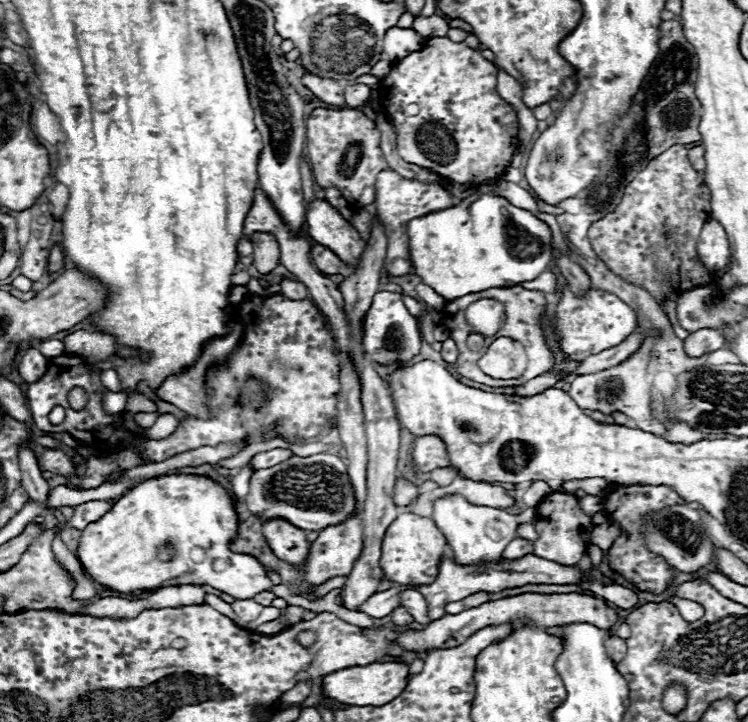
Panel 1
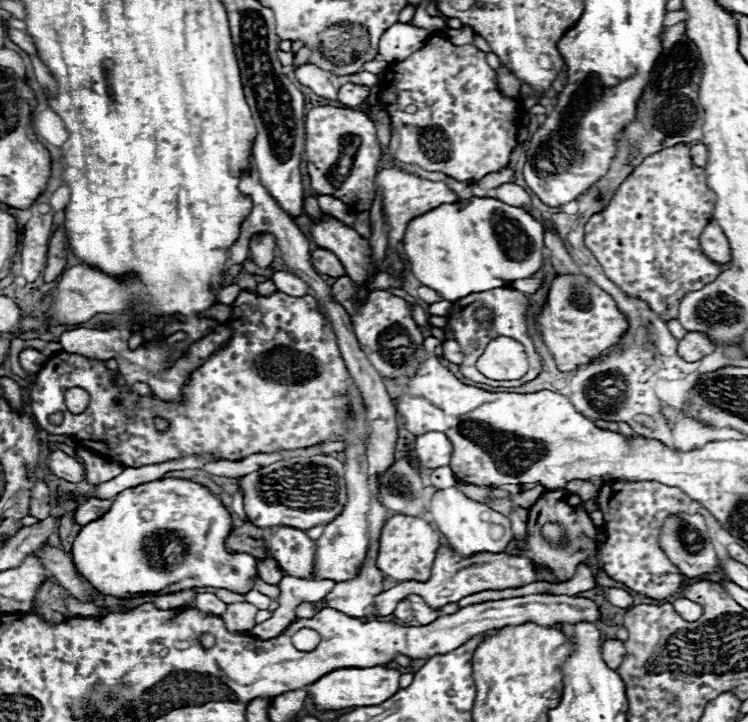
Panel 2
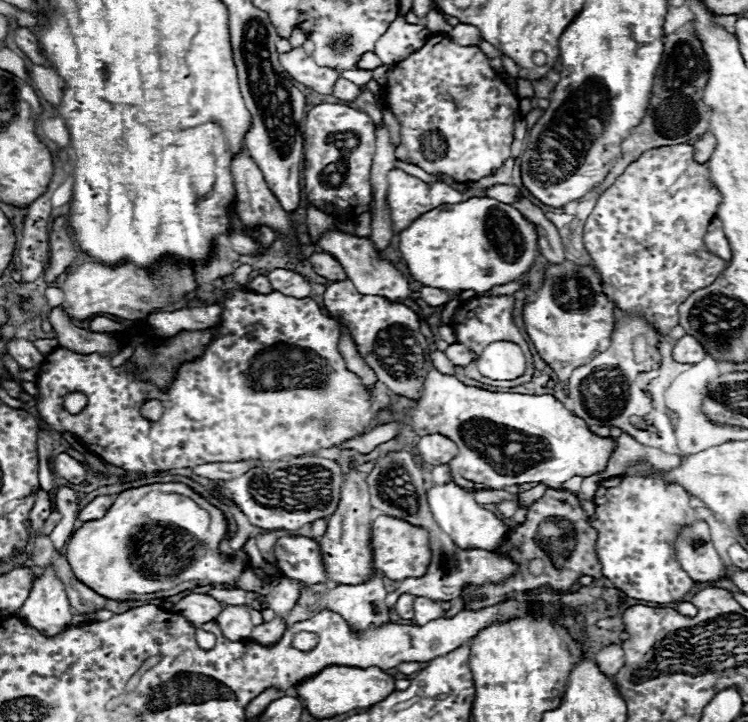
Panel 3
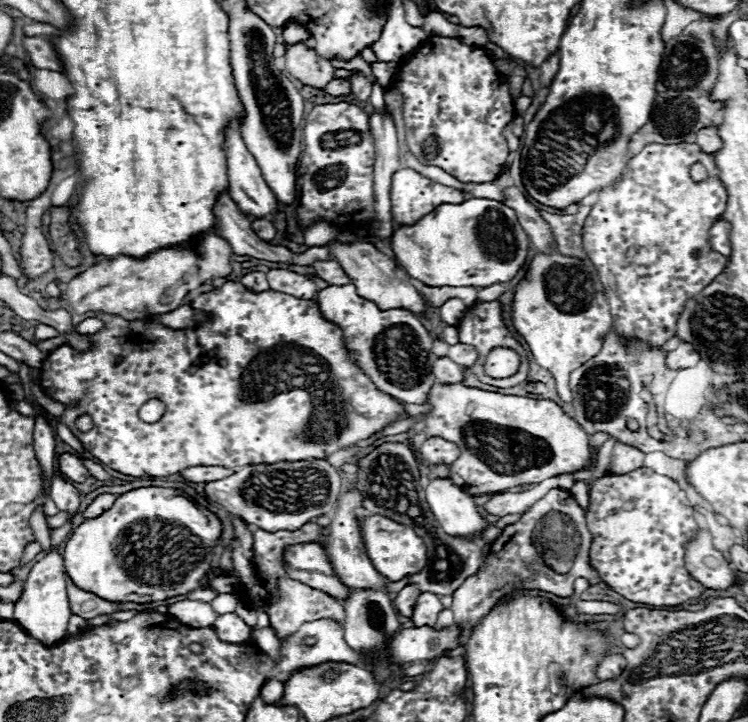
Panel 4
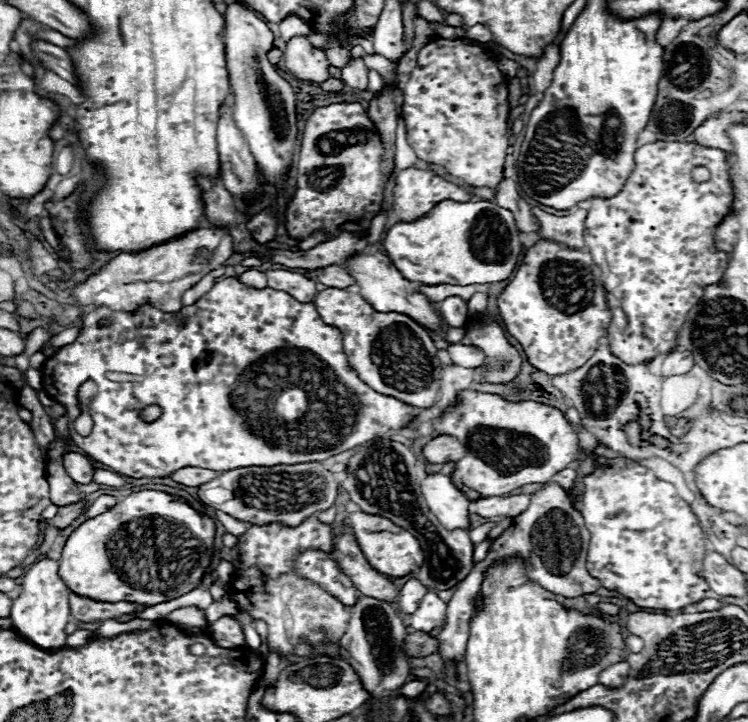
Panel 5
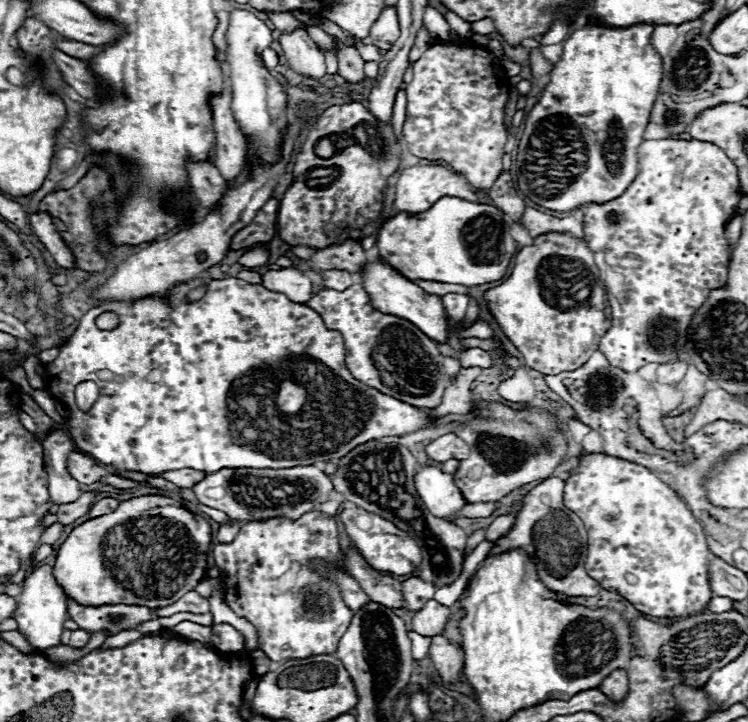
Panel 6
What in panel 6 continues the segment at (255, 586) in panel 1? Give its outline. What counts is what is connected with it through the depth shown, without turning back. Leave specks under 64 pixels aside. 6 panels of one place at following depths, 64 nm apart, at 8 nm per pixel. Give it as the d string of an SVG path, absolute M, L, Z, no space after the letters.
M164 496L130 498L122 502L112 514L104 514L76 526L58 550L52 574L58 586L62 586L68 600L74 600L82 606L126 604L164 608L180 600L204 578L210 536L212 528L204 518L202 522L198 522L192 512L184 510L182 506L170 504Z

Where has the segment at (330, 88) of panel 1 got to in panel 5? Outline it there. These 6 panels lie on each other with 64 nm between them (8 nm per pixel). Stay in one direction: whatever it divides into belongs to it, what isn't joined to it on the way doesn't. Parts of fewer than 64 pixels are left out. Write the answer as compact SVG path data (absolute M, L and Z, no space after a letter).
M294 36L286 42L284 64L300 80L324 82L330 78L326 54L314 48L306 36Z

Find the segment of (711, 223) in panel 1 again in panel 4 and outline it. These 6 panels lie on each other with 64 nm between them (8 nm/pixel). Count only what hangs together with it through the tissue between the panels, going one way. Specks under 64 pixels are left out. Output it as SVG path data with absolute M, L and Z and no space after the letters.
M718 220L712 228L710 228L710 246L712 250L724 254L724 256L730 256L732 248L730 248L730 232L732 232L732 226L724 220Z

